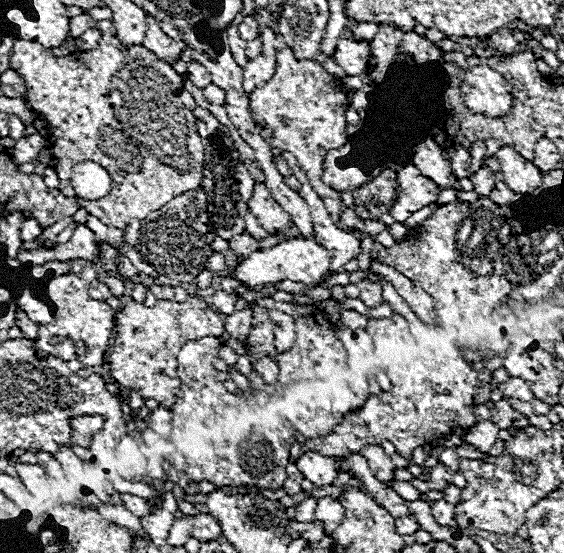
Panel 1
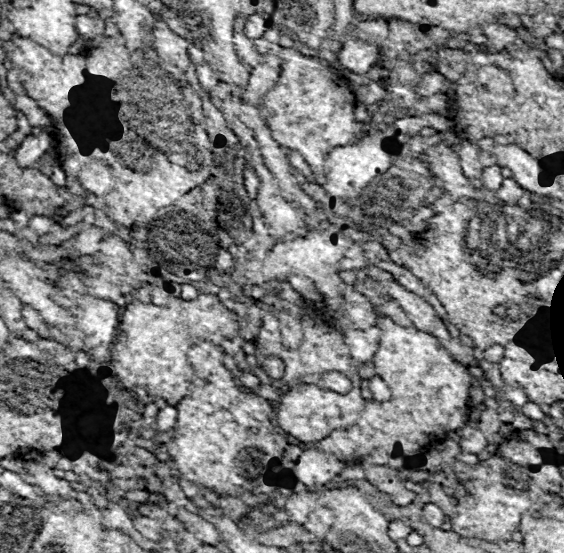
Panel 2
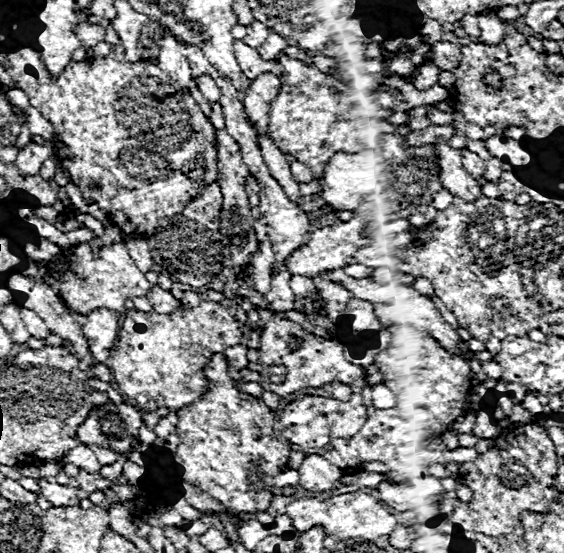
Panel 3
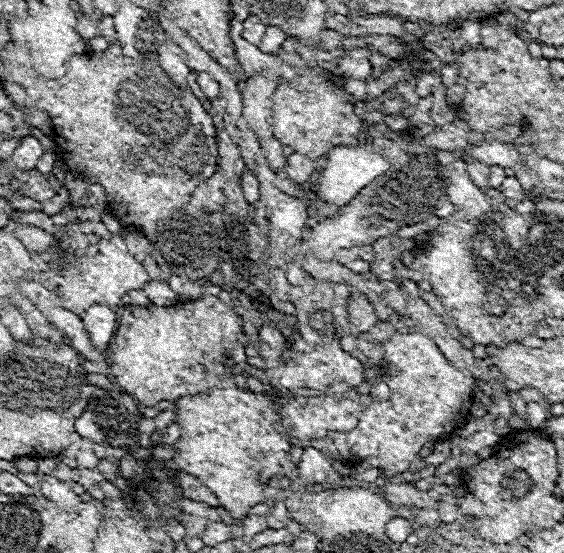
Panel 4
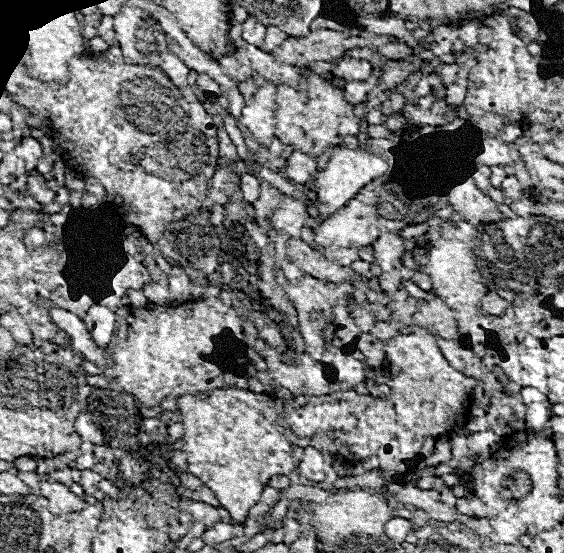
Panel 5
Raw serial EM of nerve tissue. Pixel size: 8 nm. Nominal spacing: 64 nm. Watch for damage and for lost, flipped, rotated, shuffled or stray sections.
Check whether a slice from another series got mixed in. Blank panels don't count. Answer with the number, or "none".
none

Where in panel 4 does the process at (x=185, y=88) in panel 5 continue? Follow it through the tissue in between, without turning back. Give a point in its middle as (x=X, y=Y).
(x=170, y=57)

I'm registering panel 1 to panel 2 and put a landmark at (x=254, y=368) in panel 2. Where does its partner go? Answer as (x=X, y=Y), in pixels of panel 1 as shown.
(x=247, y=371)

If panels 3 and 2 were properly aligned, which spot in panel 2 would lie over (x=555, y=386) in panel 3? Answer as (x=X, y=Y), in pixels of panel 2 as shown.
(x=557, y=393)

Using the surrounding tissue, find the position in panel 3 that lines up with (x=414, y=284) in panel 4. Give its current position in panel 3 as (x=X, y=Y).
(x=411, y=278)

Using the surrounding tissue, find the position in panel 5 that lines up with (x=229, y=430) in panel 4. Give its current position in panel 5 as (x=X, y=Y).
(x=229, y=430)

